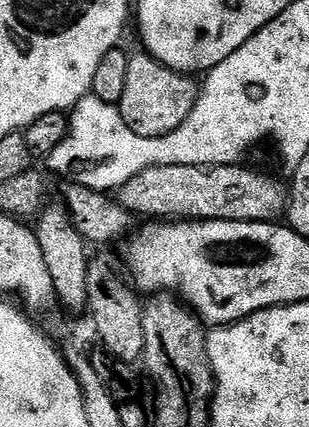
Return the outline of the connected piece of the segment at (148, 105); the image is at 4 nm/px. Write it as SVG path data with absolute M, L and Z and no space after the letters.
M146 50L134 53L128 62L125 92L117 105L121 118L125 118L125 126L129 126L133 134L141 134L141 138L161 138L165 134L173 134L173 130L189 118L199 97L200 85L191 80L194 79L190 75L165 66Z

